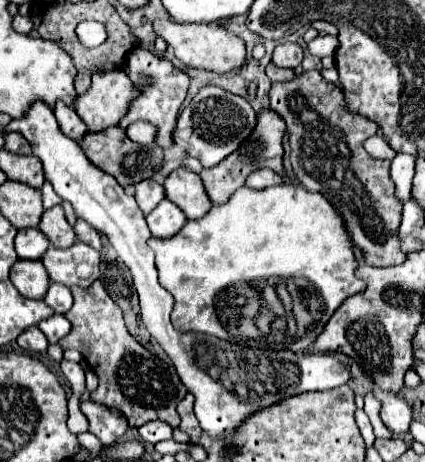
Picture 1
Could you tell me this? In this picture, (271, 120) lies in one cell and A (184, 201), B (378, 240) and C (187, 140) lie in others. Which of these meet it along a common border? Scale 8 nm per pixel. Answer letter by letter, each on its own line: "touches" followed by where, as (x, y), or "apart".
A: touches (205, 189)
B: touches (281, 117)
C: touches (237, 146)

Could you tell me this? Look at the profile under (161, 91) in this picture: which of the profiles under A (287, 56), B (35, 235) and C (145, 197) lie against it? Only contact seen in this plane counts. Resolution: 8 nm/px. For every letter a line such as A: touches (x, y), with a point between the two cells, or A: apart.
A: apart
B: apart
C: apart

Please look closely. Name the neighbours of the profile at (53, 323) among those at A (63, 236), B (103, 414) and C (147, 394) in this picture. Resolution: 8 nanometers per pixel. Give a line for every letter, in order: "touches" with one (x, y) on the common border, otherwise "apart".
A: apart
B: apart
C: touches (69, 330)

